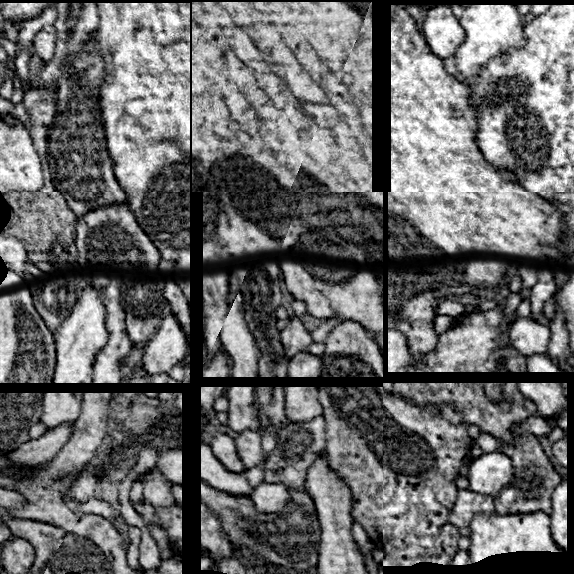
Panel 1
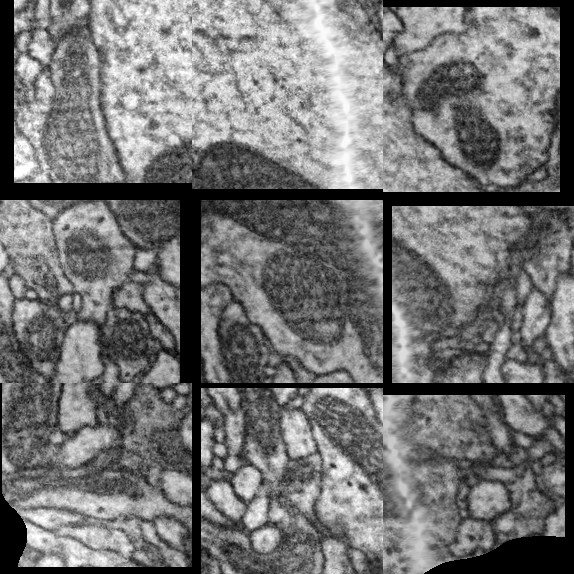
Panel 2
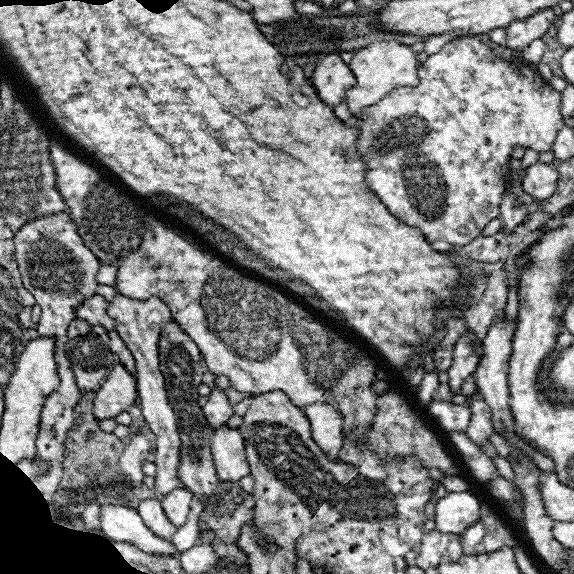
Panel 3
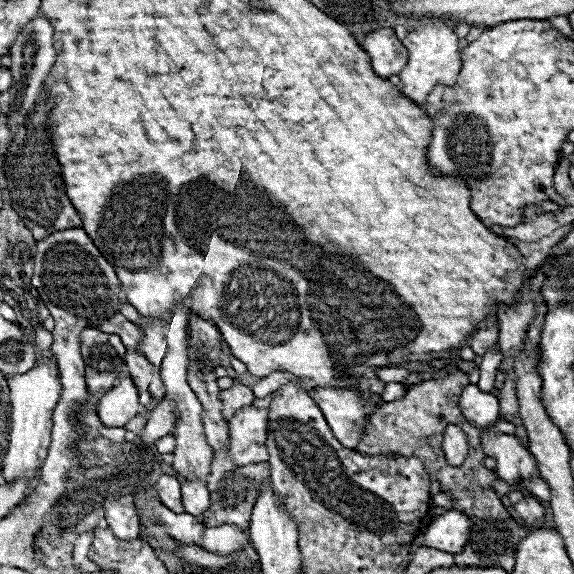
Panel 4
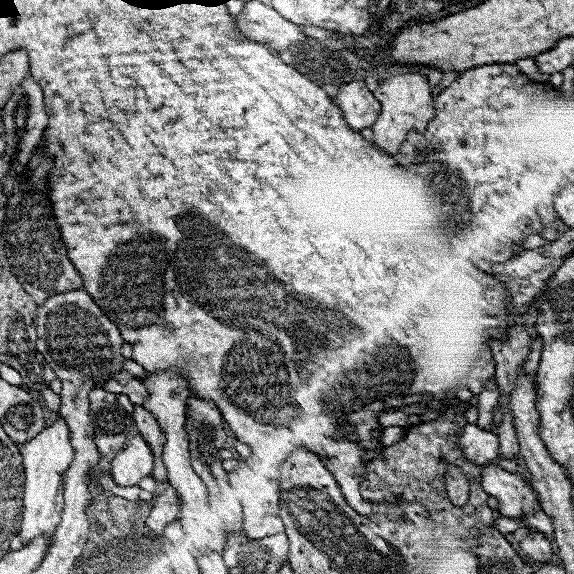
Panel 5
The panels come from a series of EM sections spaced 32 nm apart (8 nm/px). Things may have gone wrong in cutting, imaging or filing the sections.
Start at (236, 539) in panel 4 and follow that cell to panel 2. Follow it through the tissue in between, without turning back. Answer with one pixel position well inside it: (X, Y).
(265, 540)

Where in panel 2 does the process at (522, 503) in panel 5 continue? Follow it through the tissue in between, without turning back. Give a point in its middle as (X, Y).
(519, 414)

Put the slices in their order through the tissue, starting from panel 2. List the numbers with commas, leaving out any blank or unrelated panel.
2, 3, 1, 5, 4

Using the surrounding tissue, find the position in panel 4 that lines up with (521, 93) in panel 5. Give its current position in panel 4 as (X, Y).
(550, 49)

